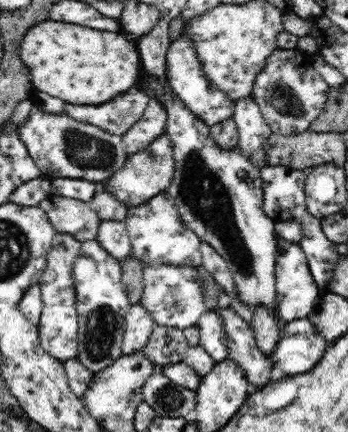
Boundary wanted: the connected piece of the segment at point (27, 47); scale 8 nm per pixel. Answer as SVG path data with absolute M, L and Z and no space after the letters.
M42 21L28 28L22 44L20 44L20 59L28 66L32 78L32 86L38 90L62 98L70 104L104 104L106 100L112 100L126 90L130 90L140 80L140 54L129 36L122 36L118 31L96 30L79 24L50 21Z

